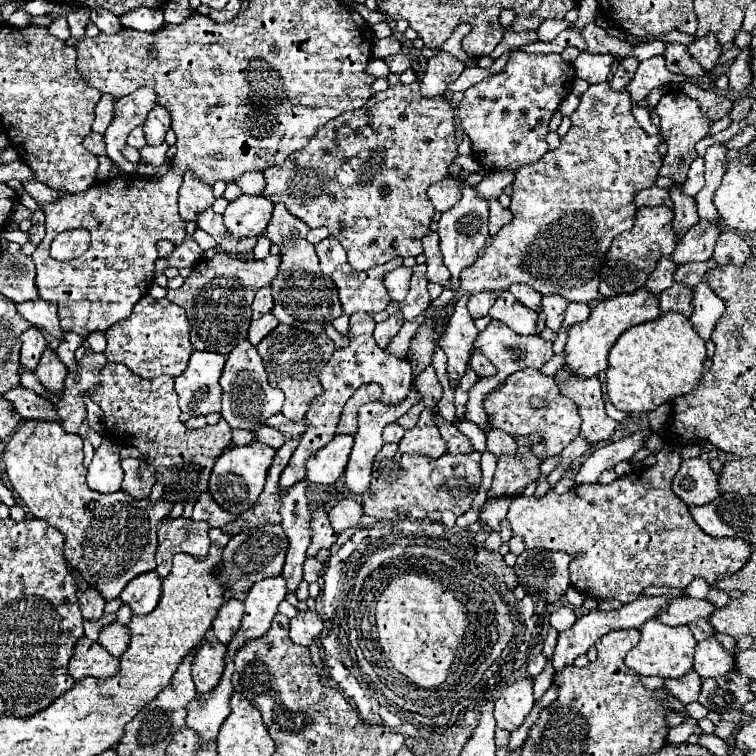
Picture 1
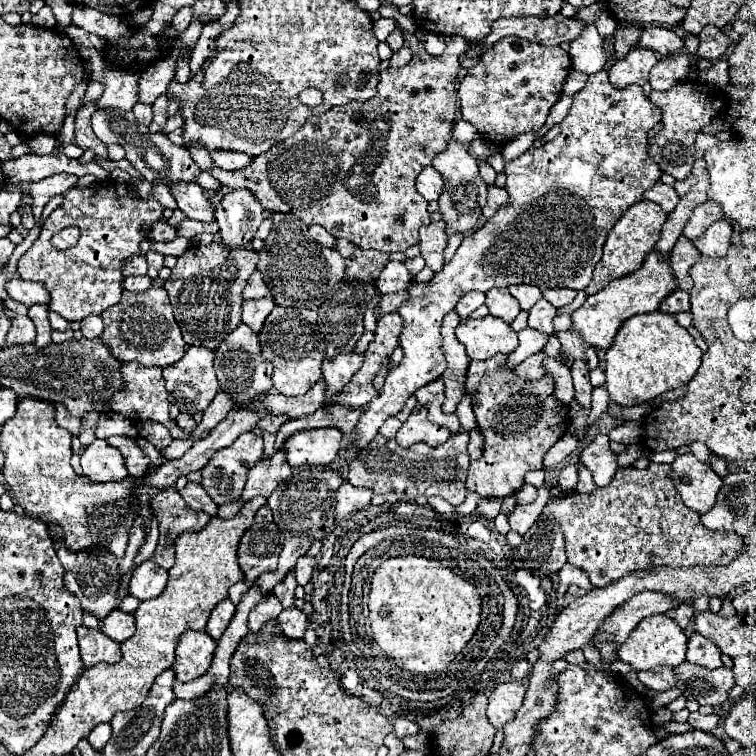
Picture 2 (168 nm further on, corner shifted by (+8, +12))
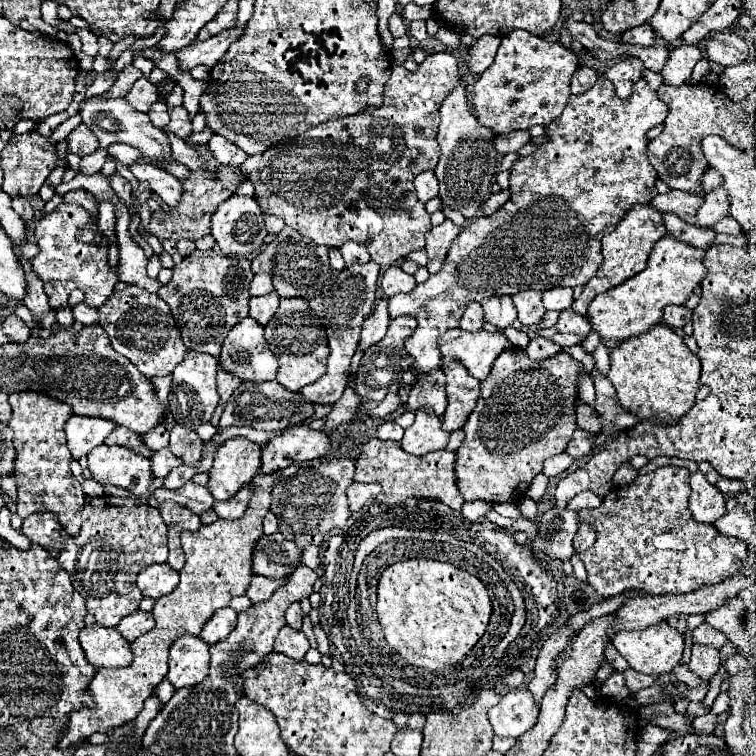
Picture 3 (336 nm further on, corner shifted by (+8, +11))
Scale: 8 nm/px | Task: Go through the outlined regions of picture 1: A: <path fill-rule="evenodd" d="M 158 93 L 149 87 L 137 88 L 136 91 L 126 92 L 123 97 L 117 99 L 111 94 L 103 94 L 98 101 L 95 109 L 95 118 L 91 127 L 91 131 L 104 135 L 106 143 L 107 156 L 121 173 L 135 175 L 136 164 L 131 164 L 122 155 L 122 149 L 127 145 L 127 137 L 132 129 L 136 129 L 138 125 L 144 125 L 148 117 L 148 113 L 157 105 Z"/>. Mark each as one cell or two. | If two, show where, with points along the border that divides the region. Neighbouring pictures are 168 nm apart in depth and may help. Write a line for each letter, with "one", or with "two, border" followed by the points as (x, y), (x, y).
A: two, border (116, 98), (113, 117), (103, 134)

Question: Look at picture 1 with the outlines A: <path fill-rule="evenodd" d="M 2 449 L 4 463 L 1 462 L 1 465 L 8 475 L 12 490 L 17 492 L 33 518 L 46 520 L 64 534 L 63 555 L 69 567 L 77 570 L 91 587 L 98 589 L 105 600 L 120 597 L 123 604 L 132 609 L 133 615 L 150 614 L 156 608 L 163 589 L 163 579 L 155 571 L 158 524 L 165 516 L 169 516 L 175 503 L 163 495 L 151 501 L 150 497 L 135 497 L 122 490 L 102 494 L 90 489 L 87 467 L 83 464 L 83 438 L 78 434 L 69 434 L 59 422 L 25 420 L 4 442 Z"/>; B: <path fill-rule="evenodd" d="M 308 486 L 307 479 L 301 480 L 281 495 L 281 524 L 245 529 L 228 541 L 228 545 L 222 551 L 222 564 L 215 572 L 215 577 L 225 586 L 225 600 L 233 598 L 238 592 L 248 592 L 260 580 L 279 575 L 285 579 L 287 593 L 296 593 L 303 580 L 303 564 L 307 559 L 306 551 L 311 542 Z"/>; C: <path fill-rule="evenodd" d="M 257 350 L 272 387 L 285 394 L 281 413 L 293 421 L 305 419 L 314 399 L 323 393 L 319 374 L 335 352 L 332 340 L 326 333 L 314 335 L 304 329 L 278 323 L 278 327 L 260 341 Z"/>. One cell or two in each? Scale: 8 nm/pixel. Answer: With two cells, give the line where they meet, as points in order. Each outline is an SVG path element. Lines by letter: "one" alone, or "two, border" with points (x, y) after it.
A: two, border (154, 570), (145, 571), (137, 575), (119, 593), (120, 596)
B: two, border (281, 524), (288, 541), (281, 575)
C: one

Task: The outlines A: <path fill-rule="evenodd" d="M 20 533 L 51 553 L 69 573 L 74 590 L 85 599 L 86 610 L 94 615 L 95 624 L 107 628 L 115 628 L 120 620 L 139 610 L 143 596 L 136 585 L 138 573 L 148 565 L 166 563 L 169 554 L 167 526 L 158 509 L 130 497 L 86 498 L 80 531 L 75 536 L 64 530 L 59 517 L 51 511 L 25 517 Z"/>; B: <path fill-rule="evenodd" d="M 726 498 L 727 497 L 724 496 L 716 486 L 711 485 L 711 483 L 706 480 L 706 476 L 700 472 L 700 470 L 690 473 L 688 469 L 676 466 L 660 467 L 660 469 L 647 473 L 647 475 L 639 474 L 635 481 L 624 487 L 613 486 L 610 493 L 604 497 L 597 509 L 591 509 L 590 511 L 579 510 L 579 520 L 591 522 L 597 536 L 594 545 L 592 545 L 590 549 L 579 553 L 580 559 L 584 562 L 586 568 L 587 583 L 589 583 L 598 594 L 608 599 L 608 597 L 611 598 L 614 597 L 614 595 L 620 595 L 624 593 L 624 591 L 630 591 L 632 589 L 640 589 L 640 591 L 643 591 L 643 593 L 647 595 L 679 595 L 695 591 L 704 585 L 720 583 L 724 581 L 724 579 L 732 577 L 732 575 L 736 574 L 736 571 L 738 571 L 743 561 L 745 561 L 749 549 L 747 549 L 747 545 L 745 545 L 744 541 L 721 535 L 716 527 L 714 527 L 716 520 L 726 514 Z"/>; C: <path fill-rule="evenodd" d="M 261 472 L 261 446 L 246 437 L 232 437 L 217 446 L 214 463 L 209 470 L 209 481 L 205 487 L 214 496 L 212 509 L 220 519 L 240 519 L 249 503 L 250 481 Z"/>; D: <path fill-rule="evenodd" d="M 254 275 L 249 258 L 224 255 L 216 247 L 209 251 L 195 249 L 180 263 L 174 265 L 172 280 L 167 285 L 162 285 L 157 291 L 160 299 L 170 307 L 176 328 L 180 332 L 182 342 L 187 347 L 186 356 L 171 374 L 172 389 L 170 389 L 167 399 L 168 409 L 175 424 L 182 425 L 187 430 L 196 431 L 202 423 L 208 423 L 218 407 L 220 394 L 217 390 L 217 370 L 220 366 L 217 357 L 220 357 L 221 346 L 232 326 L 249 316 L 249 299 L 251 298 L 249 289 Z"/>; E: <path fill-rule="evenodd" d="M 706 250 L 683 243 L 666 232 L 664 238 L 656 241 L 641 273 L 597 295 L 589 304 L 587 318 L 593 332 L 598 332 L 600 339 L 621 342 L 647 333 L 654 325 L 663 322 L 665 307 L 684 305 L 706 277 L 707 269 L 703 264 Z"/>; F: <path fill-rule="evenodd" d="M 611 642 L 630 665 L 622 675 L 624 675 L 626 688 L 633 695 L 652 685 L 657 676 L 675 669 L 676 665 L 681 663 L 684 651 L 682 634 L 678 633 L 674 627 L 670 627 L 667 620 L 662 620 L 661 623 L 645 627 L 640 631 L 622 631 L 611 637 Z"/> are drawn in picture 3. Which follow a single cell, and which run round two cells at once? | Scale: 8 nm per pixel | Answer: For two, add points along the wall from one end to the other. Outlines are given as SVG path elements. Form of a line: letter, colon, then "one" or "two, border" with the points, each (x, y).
A: one
B: two, border (691, 473), (688, 477), (690, 488), (688, 507), (691, 516), (695, 520), (713, 525)
C: two, border (248, 485), (244, 485), (227, 500), (215, 500)
D: two, border (187, 350), (206, 352), (216, 358)
E: one
F: two, border (629, 667), (639, 672), (656, 676)

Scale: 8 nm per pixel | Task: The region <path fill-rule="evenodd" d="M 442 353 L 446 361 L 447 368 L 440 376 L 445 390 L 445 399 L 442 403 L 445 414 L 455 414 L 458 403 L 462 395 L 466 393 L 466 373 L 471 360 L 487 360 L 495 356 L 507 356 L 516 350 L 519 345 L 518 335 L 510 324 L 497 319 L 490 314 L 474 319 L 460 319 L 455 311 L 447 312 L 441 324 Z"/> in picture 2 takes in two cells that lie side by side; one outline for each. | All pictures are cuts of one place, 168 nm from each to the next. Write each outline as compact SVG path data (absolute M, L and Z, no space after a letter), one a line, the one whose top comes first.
M449 311L441 324L442 353L447 365L440 376L445 386L445 399L442 403L445 414L455 414L462 395L467 392L465 383L470 359L465 352L464 344L456 339L455 330L460 322L458 313Z
M490 314L476 320L461 319L455 335L471 360L507 356L519 345L518 335L510 324Z

